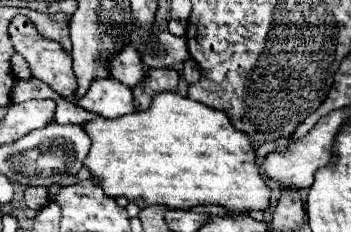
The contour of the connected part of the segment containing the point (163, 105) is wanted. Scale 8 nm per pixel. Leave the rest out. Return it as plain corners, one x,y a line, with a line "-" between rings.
159,92
159,96
151,100
147,112
135,110
115,120
95,118
85,122
83,128
91,136
91,150
83,160
83,166
89,168
95,182
111,198
125,196
139,208
161,204
167,208
189,210
201,204
219,204
225,206
231,216
249,214
251,210
265,212
269,208
271,188
259,172
253,144
247,140
247,134
233,128
225,112
195,104
195,100
183,98
177,92

